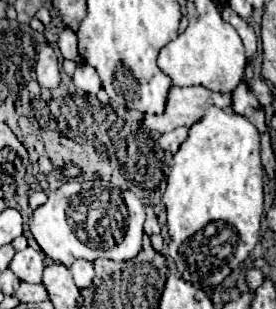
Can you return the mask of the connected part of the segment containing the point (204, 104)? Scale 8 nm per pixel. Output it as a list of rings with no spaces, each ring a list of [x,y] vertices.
[[[173,86],[167,96],[167,104],[163,114],[143,114],[141,122],[151,132],[163,134],[171,132],[179,126],[193,126],[199,122],[205,114],[205,108],[217,106],[217,108],[229,108],[231,106],[231,94],[219,94],[211,92],[203,86],[189,86],[179,88]]]

